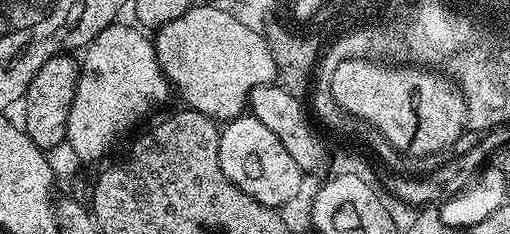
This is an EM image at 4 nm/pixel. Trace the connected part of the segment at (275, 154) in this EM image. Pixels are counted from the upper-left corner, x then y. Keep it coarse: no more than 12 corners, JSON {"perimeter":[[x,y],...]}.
{"perimeter":[[261,120],[220,129],[221,172],[272,208],[305,179]]}

